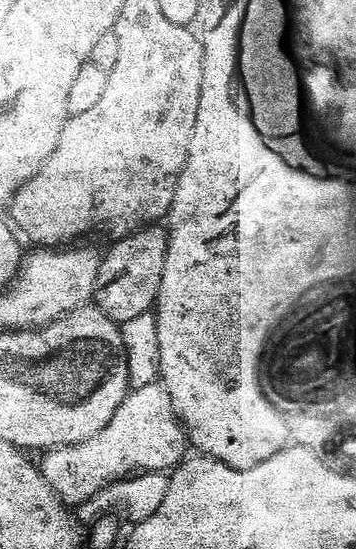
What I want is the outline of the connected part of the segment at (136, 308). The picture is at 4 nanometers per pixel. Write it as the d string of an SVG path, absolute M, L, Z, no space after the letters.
M153 219L133 229L125 229L119 234L116 242L109 244L102 255L102 263L98 267L98 283L94 298L95 308L106 315L115 325L130 323L130 319L138 319L138 315L153 312L156 293L160 289L161 276L158 267L162 263L162 247L164 246L164 230L159 220Z

